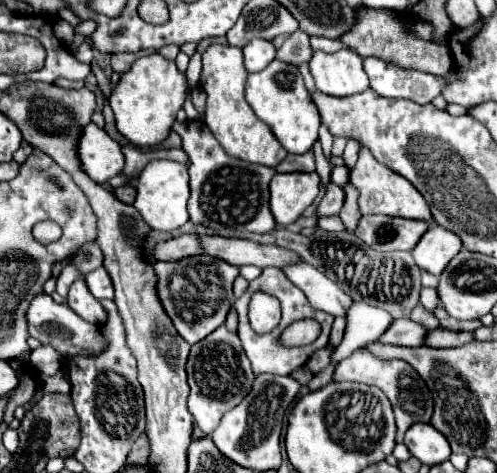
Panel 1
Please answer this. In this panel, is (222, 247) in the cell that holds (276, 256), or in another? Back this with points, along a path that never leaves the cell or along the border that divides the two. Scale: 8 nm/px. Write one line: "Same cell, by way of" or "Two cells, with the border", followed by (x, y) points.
Same cell, by way of (260, 259)

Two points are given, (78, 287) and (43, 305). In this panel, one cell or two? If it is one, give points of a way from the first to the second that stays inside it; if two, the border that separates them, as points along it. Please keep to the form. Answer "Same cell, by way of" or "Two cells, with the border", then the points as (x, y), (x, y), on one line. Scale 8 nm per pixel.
Two cells, with the border (66, 302), (86, 322), (101, 325)

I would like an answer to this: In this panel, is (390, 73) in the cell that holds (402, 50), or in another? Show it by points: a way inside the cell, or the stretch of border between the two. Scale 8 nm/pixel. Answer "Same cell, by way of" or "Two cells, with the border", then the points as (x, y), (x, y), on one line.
Two cells, with the border (362, 57), (376, 55), (376, 58), (394, 63), (396, 66), (428, 71), (430, 74), (448, 77)

